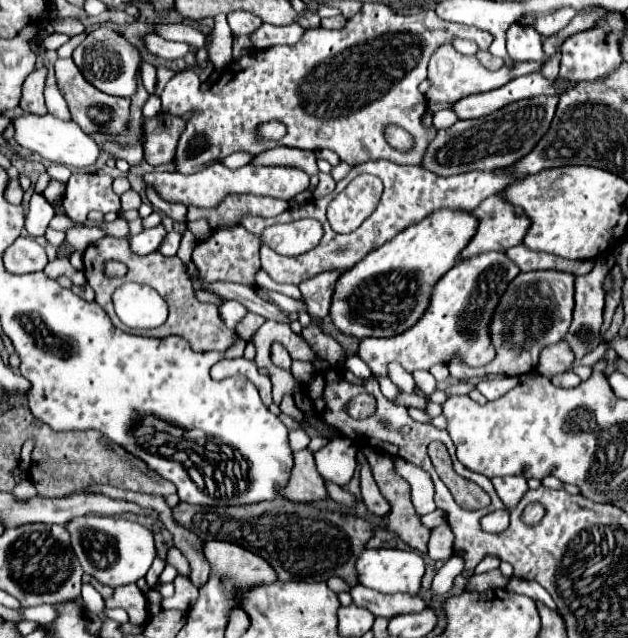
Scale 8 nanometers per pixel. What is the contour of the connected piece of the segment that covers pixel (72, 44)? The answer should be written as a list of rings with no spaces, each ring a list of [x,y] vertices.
[[[83,32],[79,35],[76,35],[72,38],[70,38],[70,40],[65,43],[64,45],[62,45],[58,50],[57,50],[57,54],[59,58],[67,58],[67,57],[71,57],[72,56],[72,52],[74,51],[74,49],[80,44],[82,43],[82,41],[84,41],[84,39],[87,37],[87,33]]]

